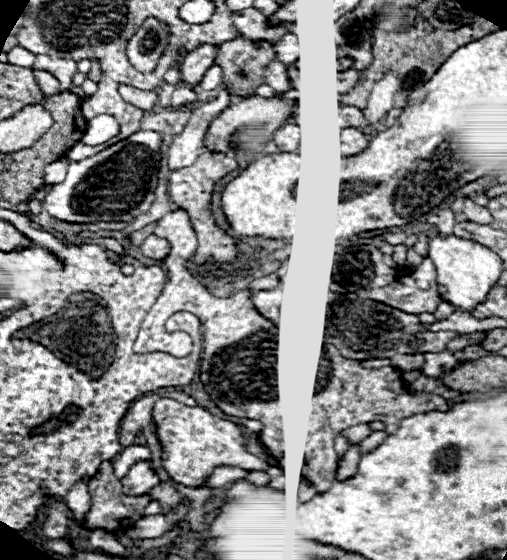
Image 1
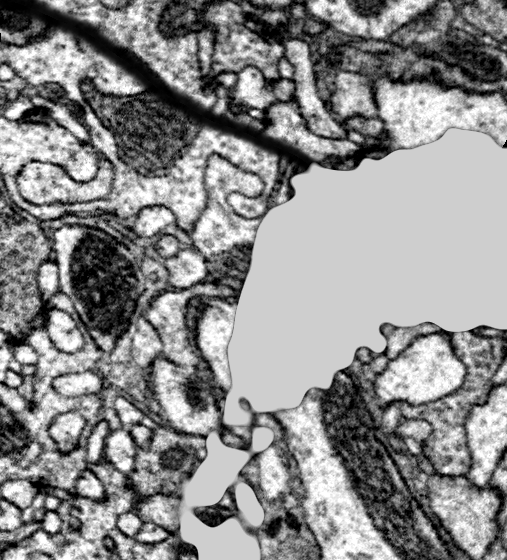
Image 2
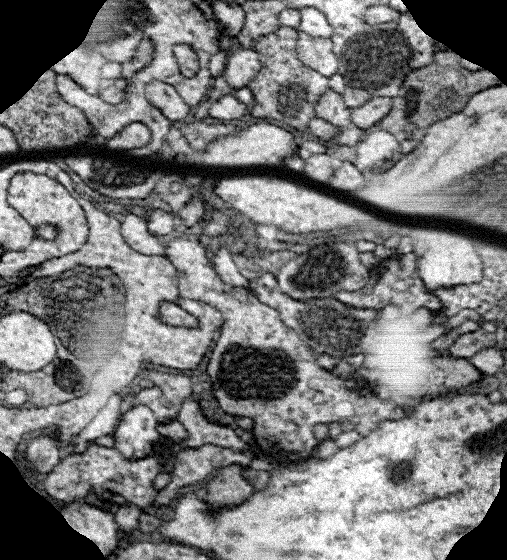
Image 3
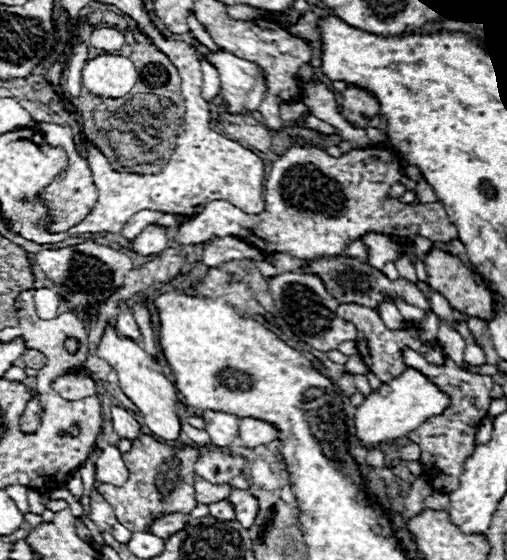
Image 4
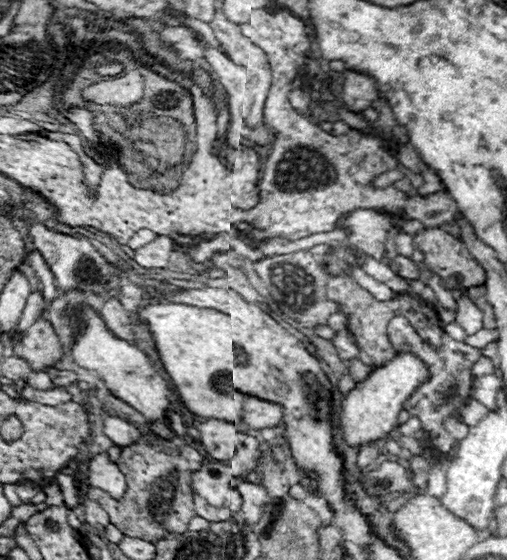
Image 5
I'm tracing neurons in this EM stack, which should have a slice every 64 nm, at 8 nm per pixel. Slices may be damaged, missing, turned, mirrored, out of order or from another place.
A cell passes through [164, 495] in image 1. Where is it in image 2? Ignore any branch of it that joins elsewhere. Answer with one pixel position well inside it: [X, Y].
[284, 89]

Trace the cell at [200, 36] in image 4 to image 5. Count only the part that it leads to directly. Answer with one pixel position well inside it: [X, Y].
[205, 29]

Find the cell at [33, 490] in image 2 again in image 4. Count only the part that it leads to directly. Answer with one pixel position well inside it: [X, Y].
[20, 495]

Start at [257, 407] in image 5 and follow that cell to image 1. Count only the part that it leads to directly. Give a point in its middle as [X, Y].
[352, 140]

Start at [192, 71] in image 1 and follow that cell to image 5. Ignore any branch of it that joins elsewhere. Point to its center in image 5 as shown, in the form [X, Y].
[103, 474]

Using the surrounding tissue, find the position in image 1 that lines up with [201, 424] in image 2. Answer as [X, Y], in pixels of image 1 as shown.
[255, 117]

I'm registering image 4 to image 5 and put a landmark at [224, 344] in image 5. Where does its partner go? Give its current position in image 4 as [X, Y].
[218, 334]

